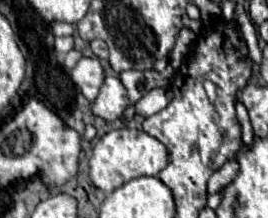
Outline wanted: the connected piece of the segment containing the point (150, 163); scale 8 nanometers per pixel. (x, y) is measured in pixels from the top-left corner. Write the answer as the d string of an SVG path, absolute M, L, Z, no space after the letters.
M123 126L119 130L107 132L93 146L93 154L89 158L89 178L99 190L113 192L115 188L129 182L131 178L157 176L167 166L167 162L169 162L167 148L159 140L145 134L143 130Z

